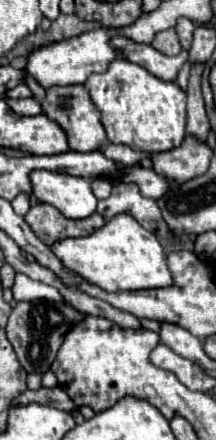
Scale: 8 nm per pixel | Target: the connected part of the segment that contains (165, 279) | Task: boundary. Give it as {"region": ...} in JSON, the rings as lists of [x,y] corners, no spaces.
{"region":[[[130,214],[114,216],[104,228],[96,230],[96,234],[90,234],[88,238],[66,238],[64,242],[56,242],[52,250],[62,262],[68,262],[70,270],[76,270],[76,274],[108,292],[166,288],[174,284],[158,238],[142,228]]]}

